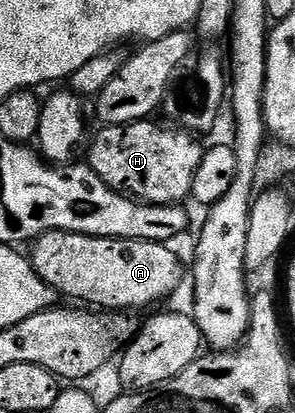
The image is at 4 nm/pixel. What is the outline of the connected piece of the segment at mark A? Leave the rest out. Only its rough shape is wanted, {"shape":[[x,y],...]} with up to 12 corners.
{"shape":[[54,230],[31,267],[103,312],[139,310],[183,282],[162,242]]}

